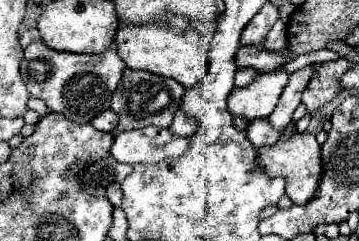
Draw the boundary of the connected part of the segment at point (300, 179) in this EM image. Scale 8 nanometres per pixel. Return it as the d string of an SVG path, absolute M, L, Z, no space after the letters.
M293 133L289 139L279 139L273 145L263 145L259 147L259 163L263 165L265 173L269 177L285 177L287 187L285 187L285 195L291 197L291 201L295 205L305 205L311 201L311 197L315 195L317 187L319 187L319 179L321 179L321 153L319 153L321 145L317 143L313 133Z

